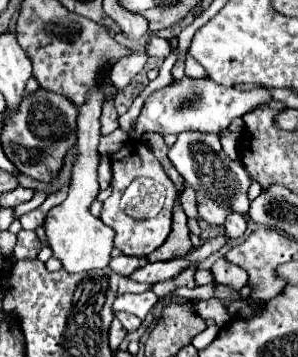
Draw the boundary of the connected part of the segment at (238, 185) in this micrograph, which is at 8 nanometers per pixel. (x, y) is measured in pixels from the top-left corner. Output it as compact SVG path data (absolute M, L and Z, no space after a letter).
M199 130L179 134L177 142L169 148L167 156L171 164L177 168L177 172L185 178L185 182L195 190L199 218L203 218L209 224L223 224L227 214L233 210L247 214L249 210L247 172L241 162L235 162L227 154L223 154L217 134L201 134Z

